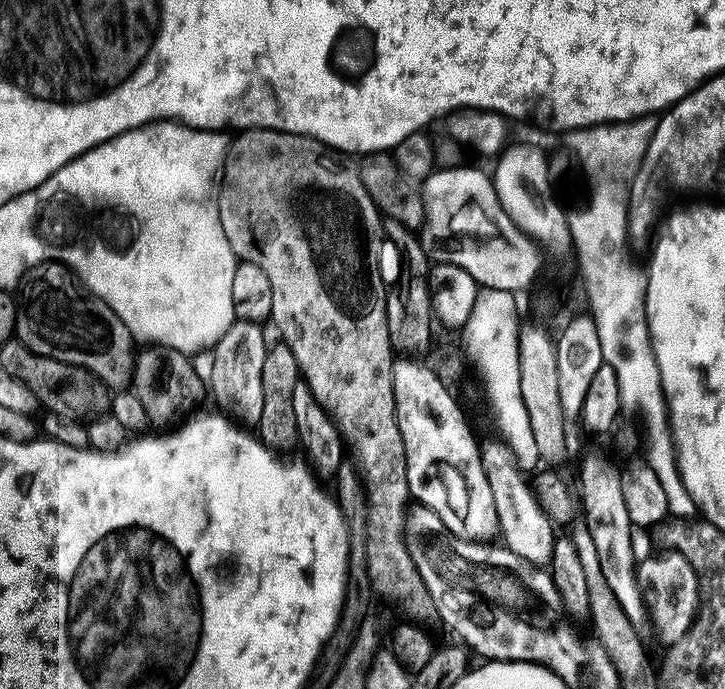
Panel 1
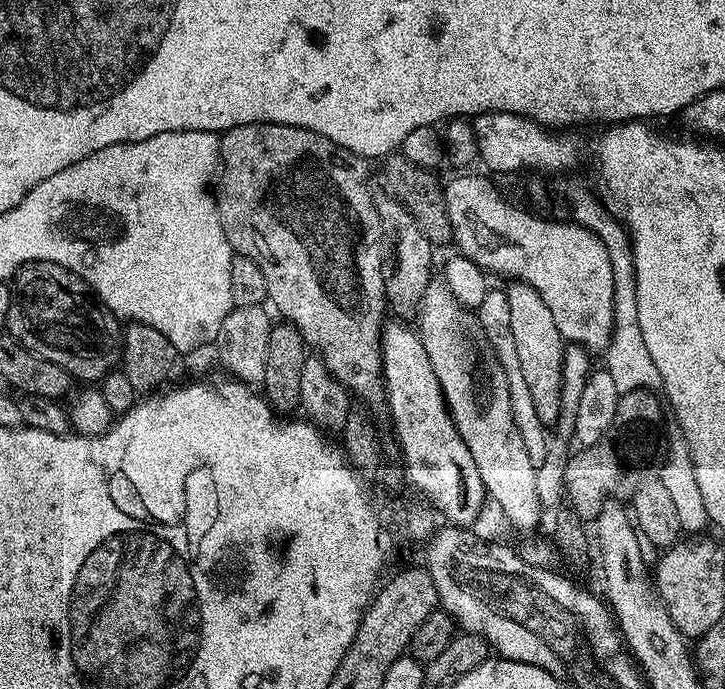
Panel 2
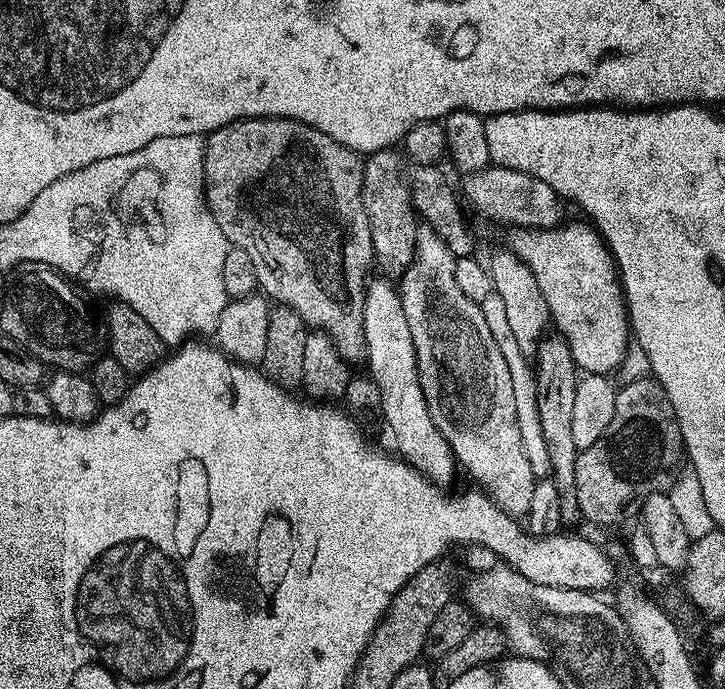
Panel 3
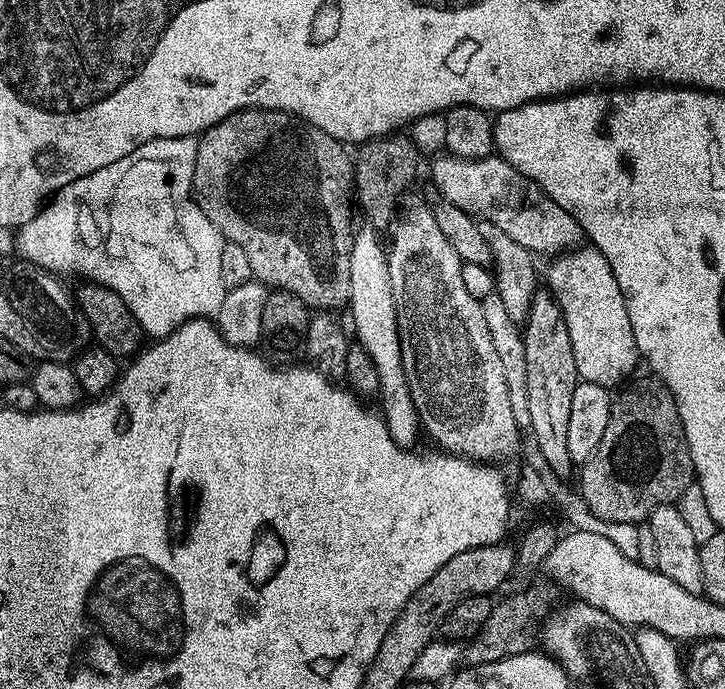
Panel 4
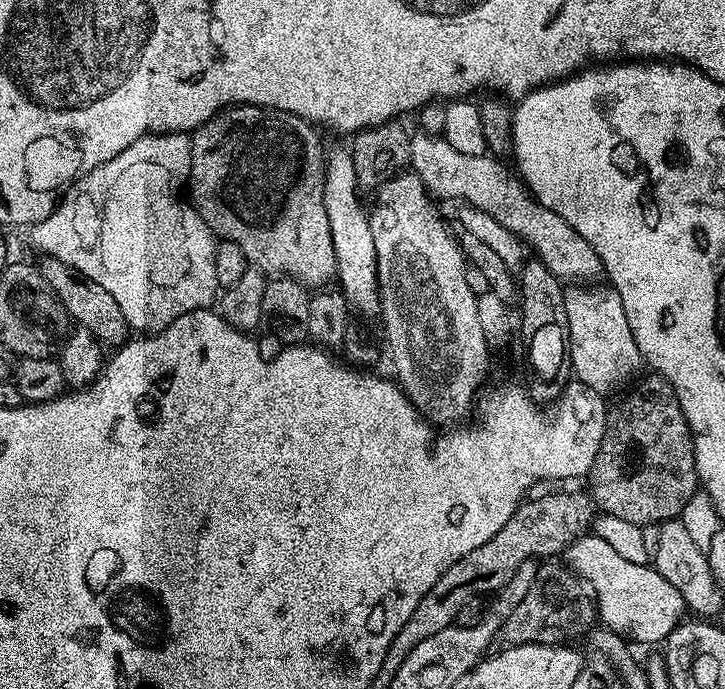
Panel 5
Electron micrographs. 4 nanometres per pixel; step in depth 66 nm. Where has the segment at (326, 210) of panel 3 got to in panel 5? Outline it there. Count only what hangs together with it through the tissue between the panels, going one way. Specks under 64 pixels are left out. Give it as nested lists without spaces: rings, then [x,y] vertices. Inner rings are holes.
[[[237,104],[225,107],[209,118],[205,124],[191,133],[190,139],[192,149],[190,150],[190,174],[186,192],[192,195],[191,207],[202,218],[202,222],[212,231],[213,237],[220,240],[234,242],[234,246],[242,249],[246,254],[249,265],[260,269],[265,274],[273,277],[289,276],[312,290],[320,290],[331,285],[336,280],[336,255],[334,254],[334,242],[330,228],[330,218],[327,217],[326,206],[324,205],[324,179],[326,165],[326,147],[320,141],[321,133],[313,125],[309,124],[302,116],[295,116],[293,112],[281,112],[274,108],[260,108],[257,104]]]

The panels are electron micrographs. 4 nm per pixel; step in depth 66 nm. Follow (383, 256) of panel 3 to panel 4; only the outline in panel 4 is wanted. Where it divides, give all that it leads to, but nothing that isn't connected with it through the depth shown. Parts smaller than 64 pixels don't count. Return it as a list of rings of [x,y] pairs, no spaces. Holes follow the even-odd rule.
[[[404,134],[380,136],[376,140],[367,140],[365,144],[359,145],[354,156],[356,170],[354,200],[368,211],[368,216],[372,219],[371,227],[376,230],[384,227],[387,229],[393,223],[394,213],[401,203],[400,195],[411,186],[412,179],[416,176],[418,153],[411,139],[407,135],[400,135]]]

